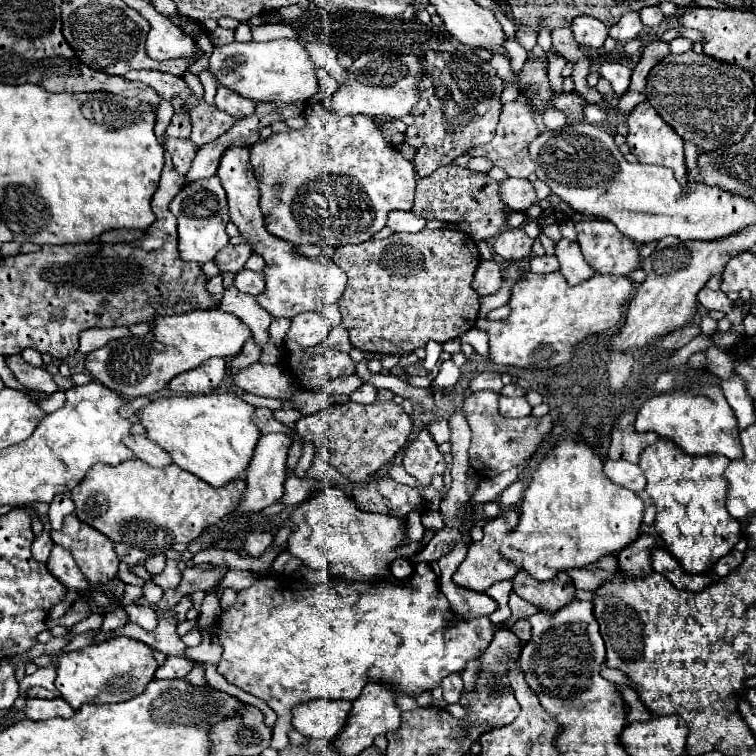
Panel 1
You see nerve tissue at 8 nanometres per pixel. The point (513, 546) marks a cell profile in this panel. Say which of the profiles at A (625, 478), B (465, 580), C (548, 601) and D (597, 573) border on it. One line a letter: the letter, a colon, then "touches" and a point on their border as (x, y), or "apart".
A: touches (617, 483)
B: touches (502, 542)
C: touches (540, 580)
D: touches (591, 563)

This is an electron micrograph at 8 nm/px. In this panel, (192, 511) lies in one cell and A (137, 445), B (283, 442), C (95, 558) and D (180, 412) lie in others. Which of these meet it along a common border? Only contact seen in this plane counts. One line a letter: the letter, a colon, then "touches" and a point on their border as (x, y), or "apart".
A: touches (152, 465)
B: touches (241, 497)
C: touches (93, 528)
D: touches (203, 479)

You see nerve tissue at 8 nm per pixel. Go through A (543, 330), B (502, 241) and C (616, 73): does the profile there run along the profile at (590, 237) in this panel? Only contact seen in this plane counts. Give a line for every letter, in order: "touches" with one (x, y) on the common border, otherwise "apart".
A: touches (611, 274)
B: apart
C: apart

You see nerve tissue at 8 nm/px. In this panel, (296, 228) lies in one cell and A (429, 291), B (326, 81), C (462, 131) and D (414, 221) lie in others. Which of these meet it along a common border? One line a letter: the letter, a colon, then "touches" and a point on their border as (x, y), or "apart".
A: touches (354, 244)
B: touches (319, 101)
C: touches (415, 169)
D: touches (396, 210)

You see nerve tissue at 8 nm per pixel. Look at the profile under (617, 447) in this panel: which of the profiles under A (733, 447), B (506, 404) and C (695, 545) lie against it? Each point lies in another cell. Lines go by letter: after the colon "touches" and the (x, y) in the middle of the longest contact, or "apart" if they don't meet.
A: touches (639, 431)
B: apart
C: touches (646, 448)

